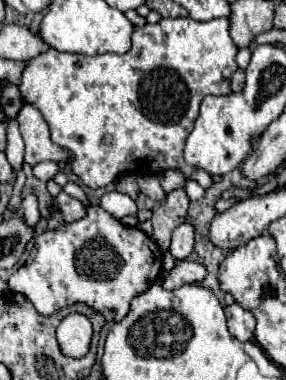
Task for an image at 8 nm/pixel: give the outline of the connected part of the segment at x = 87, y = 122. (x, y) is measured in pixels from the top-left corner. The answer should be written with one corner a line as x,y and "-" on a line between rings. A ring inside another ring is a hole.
190,17
162,19
156,25
134,27
132,49
124,55
90,57
48,49
26,61
18,89
26,103
40,109
50,127
52,141
70,153
68,167
86,187
106,187
126,173
142,175
176,169
186,179
194,179
208,189
212,185
210,175
184,161
184,141
198,117
200,101
206,95
220,97
232,93
230,77
238,69
236,53
238,47
228,33
228,19
206,23

